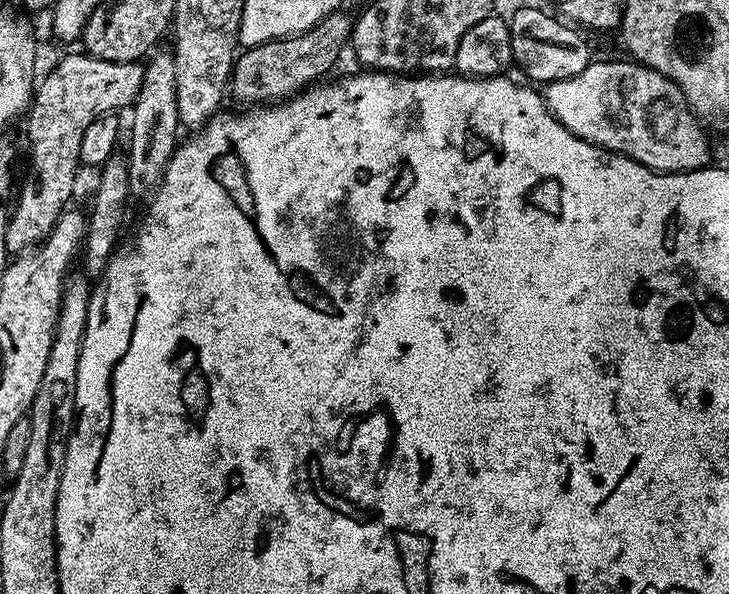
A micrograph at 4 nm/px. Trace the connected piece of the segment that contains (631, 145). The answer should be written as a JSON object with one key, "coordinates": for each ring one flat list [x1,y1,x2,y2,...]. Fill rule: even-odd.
{"coordinates":[[628,58,623,59,600,60,597,64,596,61,589,62,582,74,543,85,542,95,554,118,578,138,596,144,607,152,628,156,654,172,692,172,705,167,709,163,708,136,679,86,652,68,646,68]]}

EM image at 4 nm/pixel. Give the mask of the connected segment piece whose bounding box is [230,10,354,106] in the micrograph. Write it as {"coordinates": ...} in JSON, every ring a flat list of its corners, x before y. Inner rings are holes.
{"coordinates":[[347,11,331,12,322,18,310,30,301,32,298,36,285,36,283,40,271,40,259,44,257,48,244,48,235,58,230,79,230,96,241,100,244,106,267,106,273,102,283,102,315,85,336,64,340,51,345,51,346,45,352,39,353,17,347,16]]}

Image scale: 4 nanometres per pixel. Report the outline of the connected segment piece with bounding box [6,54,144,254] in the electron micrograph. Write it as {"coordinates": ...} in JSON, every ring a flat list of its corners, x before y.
{"coordinates":[[64,54,57,64,57,68,49,74,48,77,41,79,34,89,32,97,32,107,26,113,26,121,28,120,28,142,26,138,26,152,28,148,28,173,24,176,24,185,19,185,18,195,15,197,16,208,11,209,8,217,8,229,6,230,6,242,8,243,9,253,19,254,29,248,35,248,45,240,47,236,54,230,54,226,58,222,58,218,69,207,68,199,72,196,72,191,76,188,76,171,82,168,80,162,80,151,82,150,82,134,86,134,86,126,90,126,90,122,94,122,94,118,104,115,105,112,113,110,121,110,120,108,127,109,129,105,135,101,136,96,140,92,142,86,142,78,144,77,144,64,140,62,106,62,97,56,90,56,87,54,79,54,80,56,70,56]]}

